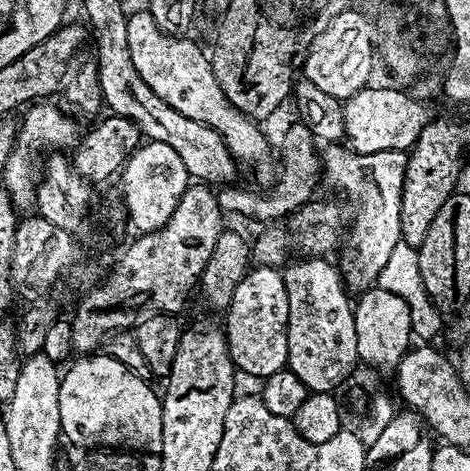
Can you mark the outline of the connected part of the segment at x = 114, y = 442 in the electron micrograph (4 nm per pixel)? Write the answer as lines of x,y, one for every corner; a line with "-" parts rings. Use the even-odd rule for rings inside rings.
94,352
76,360
78,362
69,371
61,374
59,424
64,441
69,441
73,446
82,446
80,449
85,452
108,448
118,452
160,455
163,444
163,412
158,391
153,391
142,375
131,372
107,353

